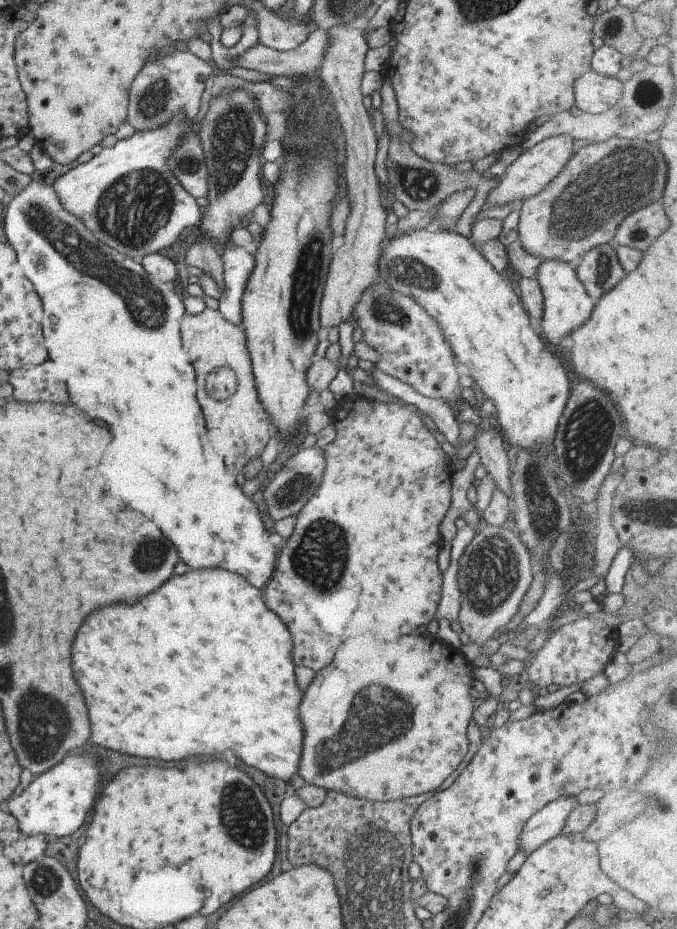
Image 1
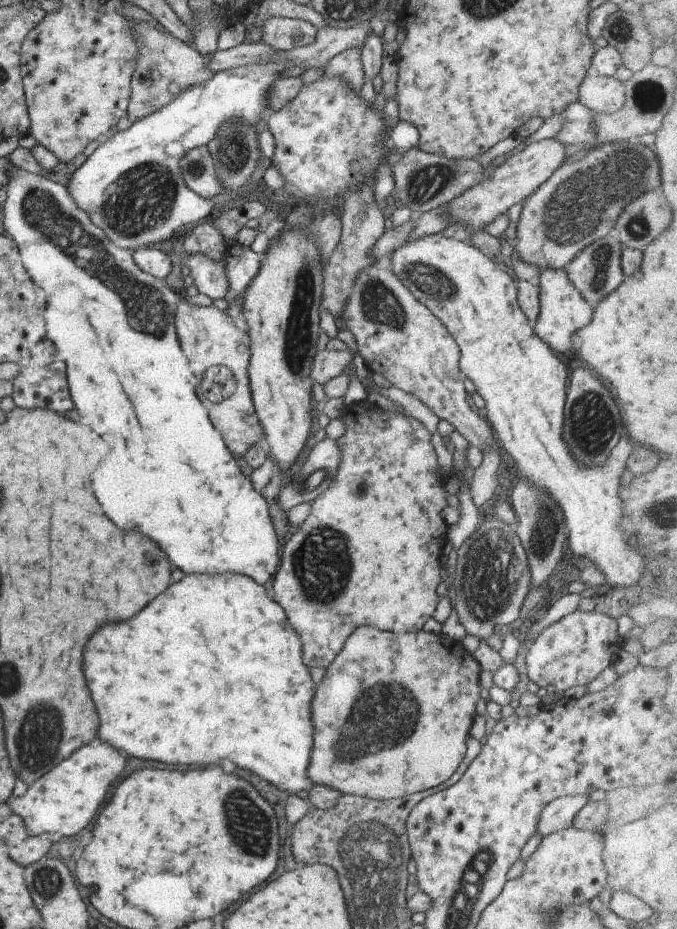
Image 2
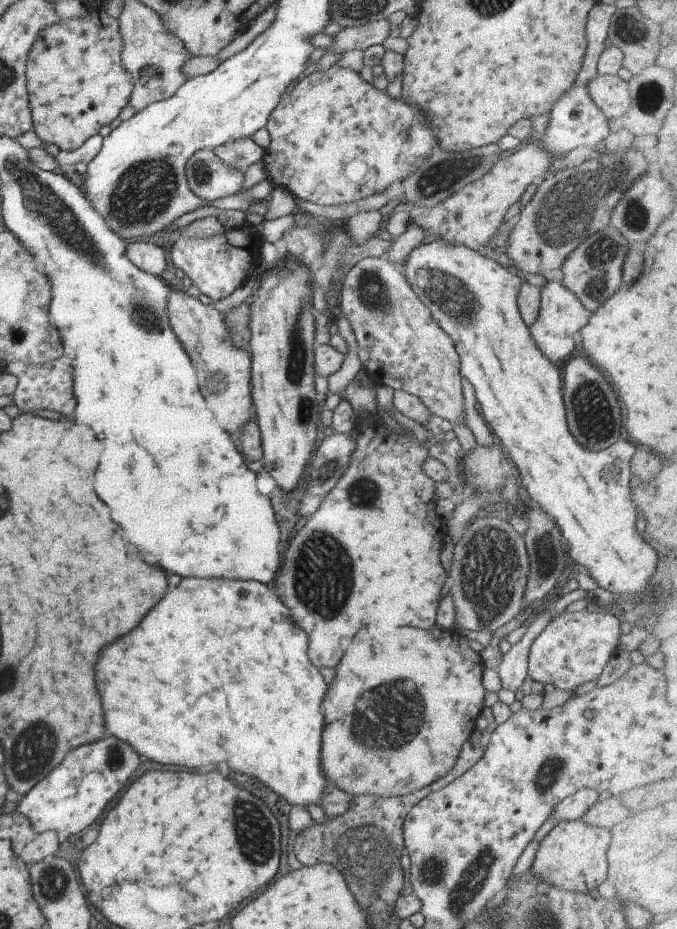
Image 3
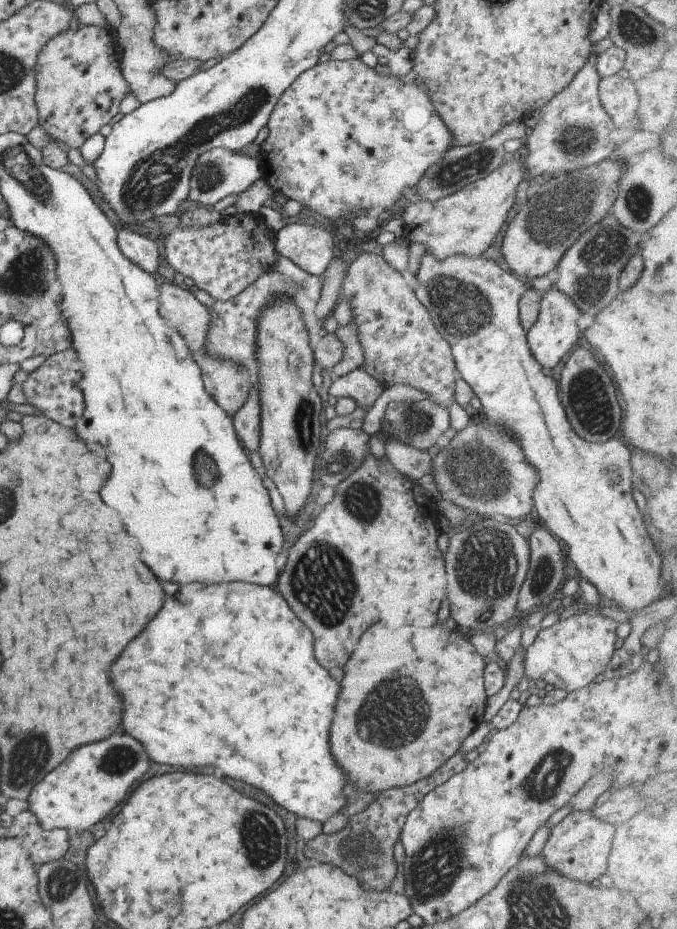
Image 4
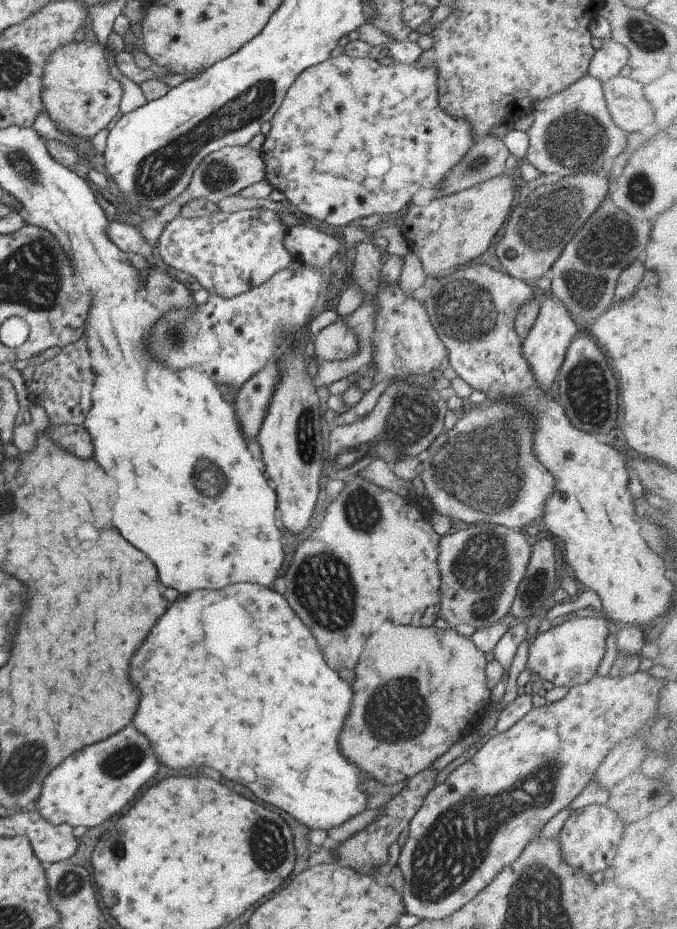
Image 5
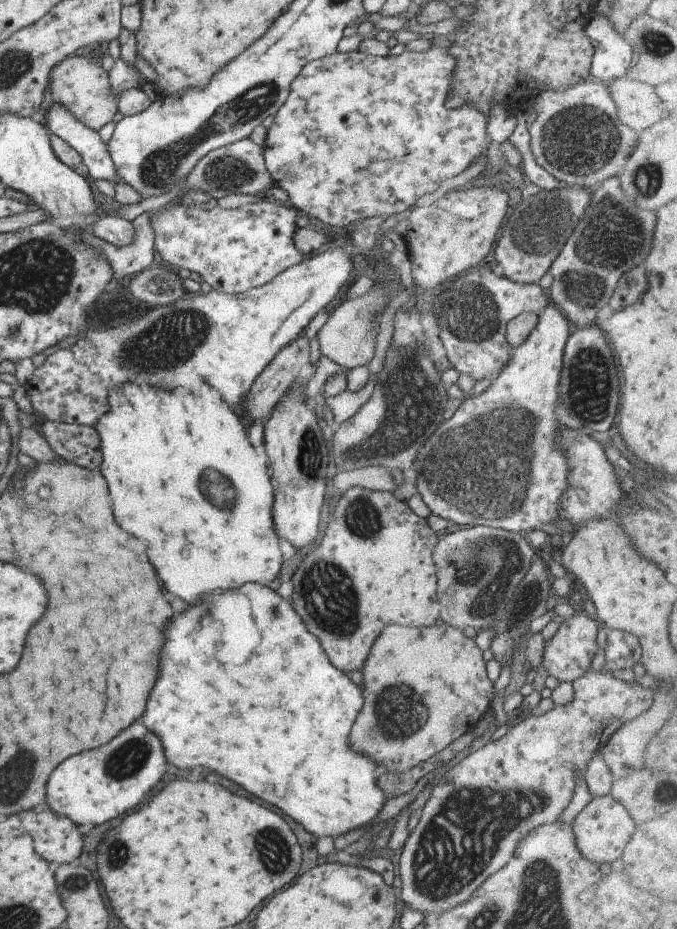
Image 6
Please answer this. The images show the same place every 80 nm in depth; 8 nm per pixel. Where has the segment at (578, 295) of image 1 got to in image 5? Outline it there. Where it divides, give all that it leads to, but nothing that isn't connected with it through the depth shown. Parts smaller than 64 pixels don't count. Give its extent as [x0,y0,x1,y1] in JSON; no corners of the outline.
[522,294,579,393]

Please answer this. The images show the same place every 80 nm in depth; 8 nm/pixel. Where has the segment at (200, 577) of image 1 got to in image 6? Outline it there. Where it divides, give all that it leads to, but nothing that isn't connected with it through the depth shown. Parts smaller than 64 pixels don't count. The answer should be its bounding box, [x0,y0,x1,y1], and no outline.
[143,584,386,838]

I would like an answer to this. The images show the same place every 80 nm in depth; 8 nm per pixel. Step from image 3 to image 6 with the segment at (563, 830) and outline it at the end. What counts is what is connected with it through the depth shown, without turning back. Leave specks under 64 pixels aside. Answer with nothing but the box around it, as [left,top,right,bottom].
[570,794,633,865]

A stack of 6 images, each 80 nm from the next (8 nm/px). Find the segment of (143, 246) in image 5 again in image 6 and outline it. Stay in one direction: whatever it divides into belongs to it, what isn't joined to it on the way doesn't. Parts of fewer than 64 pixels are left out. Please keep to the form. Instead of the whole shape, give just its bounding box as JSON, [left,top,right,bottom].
[90,215,134,247]

